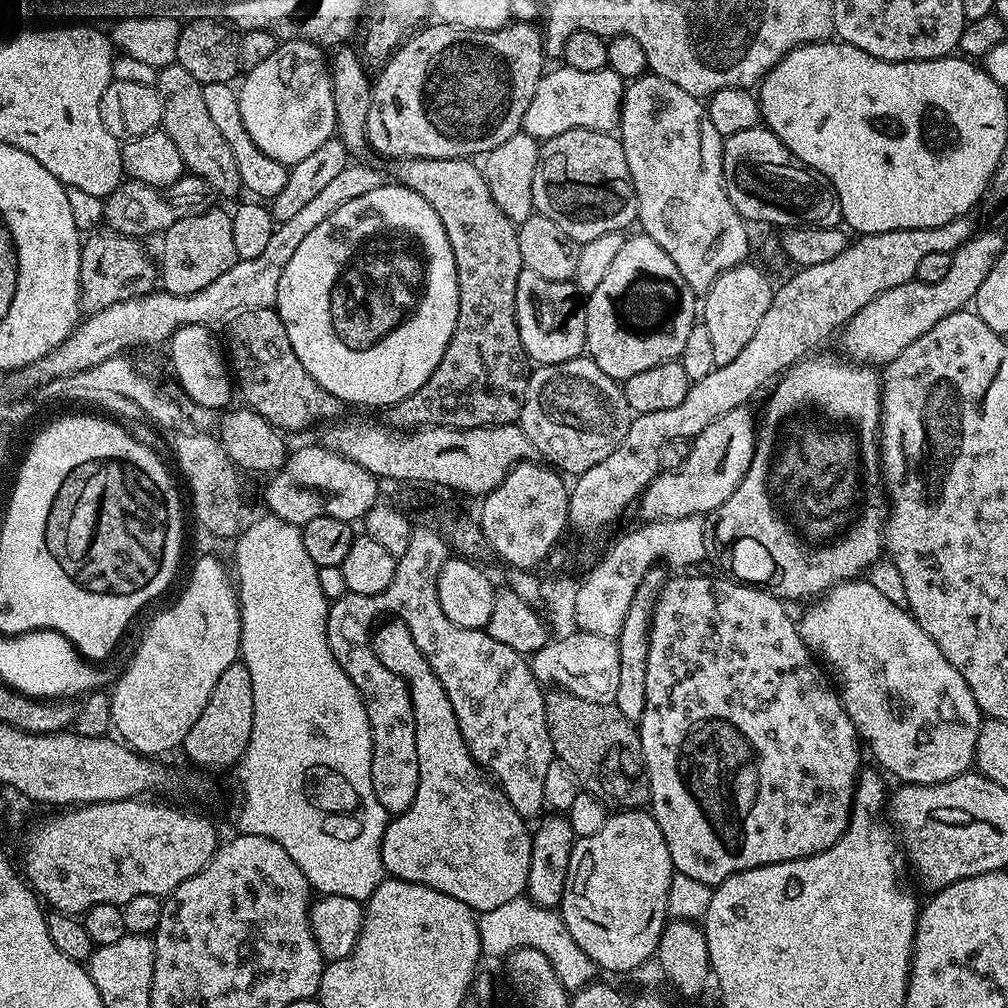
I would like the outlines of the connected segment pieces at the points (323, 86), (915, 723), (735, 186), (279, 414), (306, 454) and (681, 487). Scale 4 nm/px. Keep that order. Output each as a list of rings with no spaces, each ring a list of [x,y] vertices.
[[[288,38],[277,43],[274,54],[266,58],[259,66],[247,69],[238,84],[242,123],[253,139],[254,145],[262,154],[268,155],[285,166],[302,162],[302,158],[310,158],[322,142],[333,139],[336,131],[336,115],[334,114],[334,96],[332,94],[332,73],[329,61],[324,60],[325,49],[309,40]]]
[[[866,578],[843,580],[805,608],[804,617],[798,620],[800,636],[809,652],[818,656],[820,652],[819,659],[829,669],[836,668],[838,695],[854,722],[856,735],[889,777],[897,776],[897,781],[906,784],[937,784],[973,767],[981,710],[974,702],[974,694],[970,694],[970,686],[966,686],[966,678],[950,666],[946,654],[934,646],[930,634],[918,626],[911,612],[890,602]]]
[[[766,126],[738,130],[724,140],[724,189],[746,222],[790,228],[834,228],[841,223],[840,203],[831,184],[804,165]]]
[[[275,307],[246,310],[233,316],[227,328],[226,352],[230,357],[230,372],[247,407],[262,414],[262,418],[285,433],[300,432],[315,424],[323,425],[341,415],[341,400],[334,398],[330,390],[318,386],[306,366],[298,362],[298,354],[294,354],[294,346],[290,346],[286,326]]]
[[[320,444],[304,446],[285,457],[283,467],[271,475],[264,488],[267,511],[291,524],[303,526],[313,518],[338,518],[349,522],[363,521],[365,514],[381,499],[381,481],[362,470],[337,452]]]
[[[748,406],[735,408],[722,418],[714,418],[691,441],[692,449],[682,466],[672,472],[661,471],[652,479],[638,501],[641,521],[703,517],[715,512],[738,490],[738,482],[742,482],[756,449],[758,420],[750,409]]]

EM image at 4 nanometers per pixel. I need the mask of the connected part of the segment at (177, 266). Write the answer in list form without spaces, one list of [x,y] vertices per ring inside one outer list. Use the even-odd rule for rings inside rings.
[[[219,206],[174,222],[174,226],[163,232],[162,240],[164,257],[158,260],[158,280],[163,291],[170,294],[198,294],[198,290],[210,286],[214,278],[226,274],[238,259],[231,215],[227,211],[224,213]]]

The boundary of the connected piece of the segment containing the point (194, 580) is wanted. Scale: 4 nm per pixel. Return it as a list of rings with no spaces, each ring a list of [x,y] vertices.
[[[212,556],[202,557],[192,568],[184,593],[169,608],[160,608],[142,634],[144,637],[136,653],[129,658],[128,665],[123,665],[120,676],[110,688],[112,728],[132,751],[160,758],[163,752],[172,752],[175,748],[177,751],[183,745],[190,726],[198,722],[198,714],[206,707],[219,676],[226,671],[226,666],[237,663],[240,656],[240,602],[229,569],[227,572],[223,562]]]

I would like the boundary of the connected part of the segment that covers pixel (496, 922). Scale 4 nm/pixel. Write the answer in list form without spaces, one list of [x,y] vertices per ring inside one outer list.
[[[527,895],[505,902],[503,906],[494,906],[494,910],[486,910],[477,917],[478,934],[480,935],[480,951],[485,957],[507,957],[508,953],[519,948],[533,948],[538,954],[544,954],[550,966],[554,966],[554,974],[569,990],[583,988],[585,984],[595,981],[598,969],[594,961],[587,956],[570,938],[570,930],[555,908],[543,908],[528,899]]]

